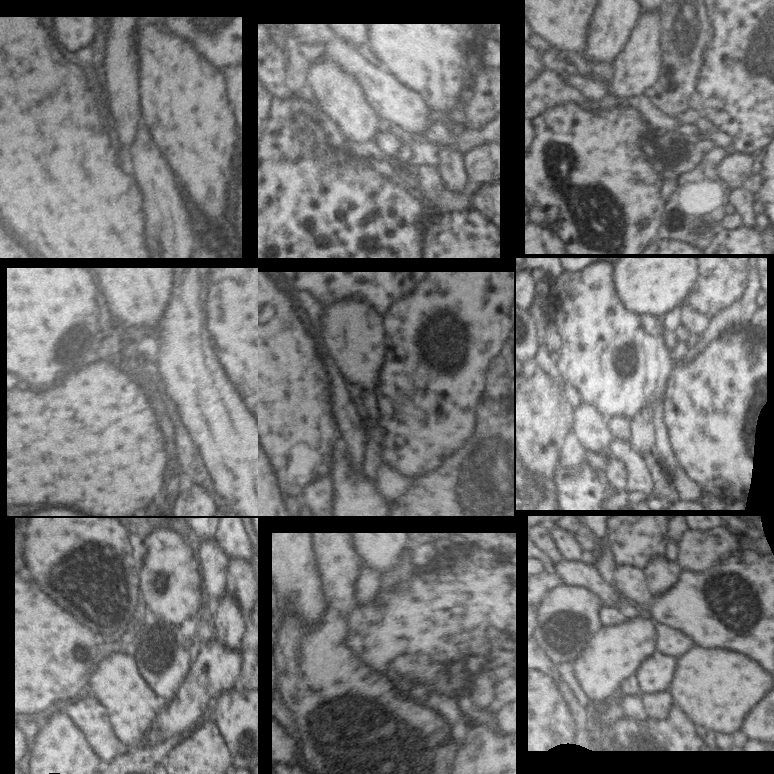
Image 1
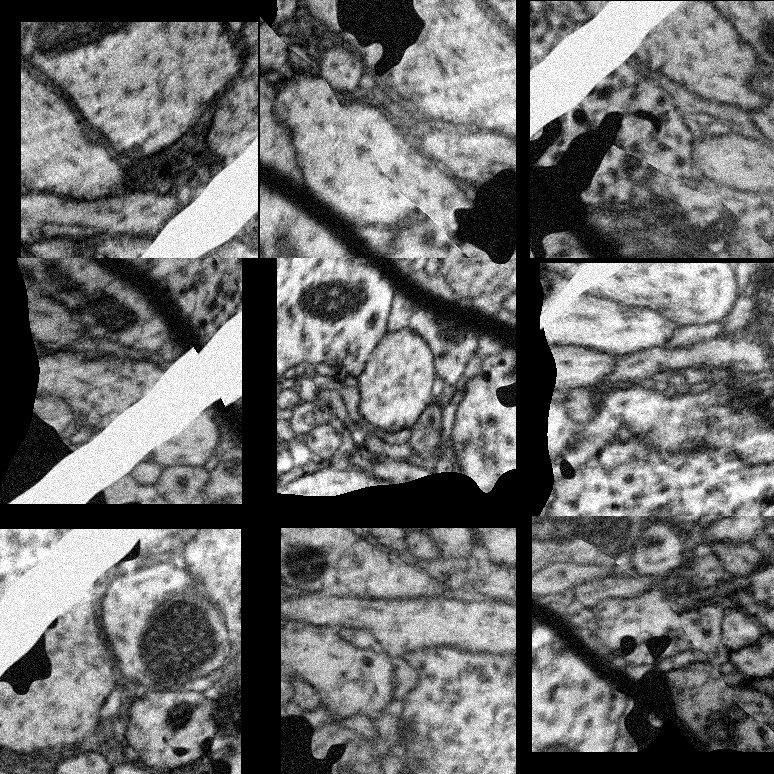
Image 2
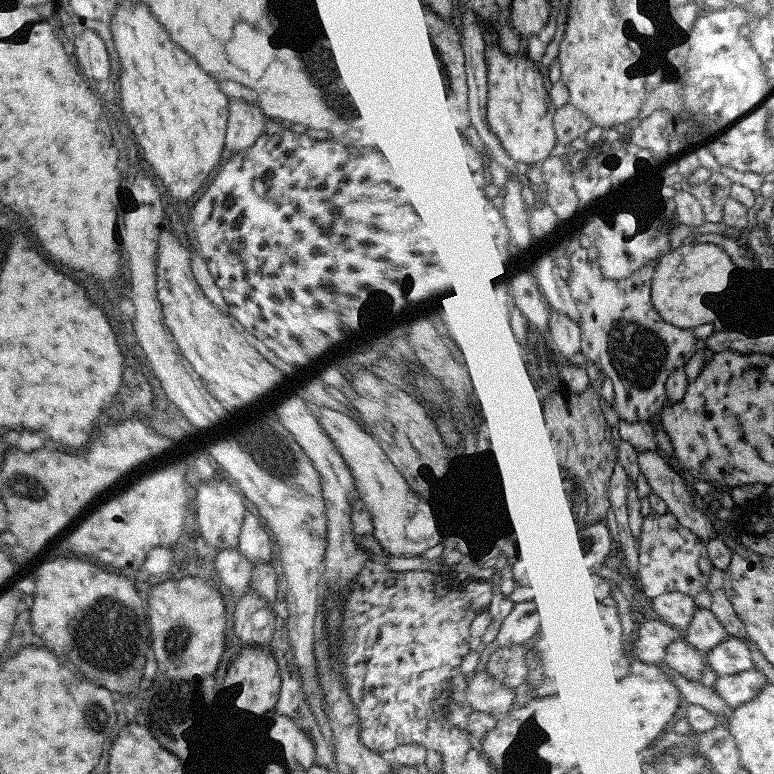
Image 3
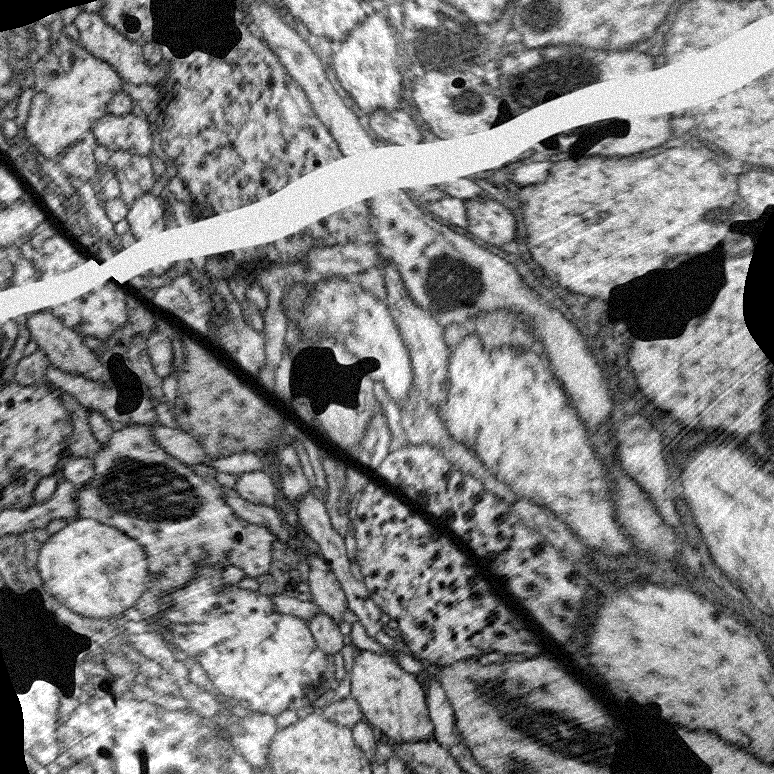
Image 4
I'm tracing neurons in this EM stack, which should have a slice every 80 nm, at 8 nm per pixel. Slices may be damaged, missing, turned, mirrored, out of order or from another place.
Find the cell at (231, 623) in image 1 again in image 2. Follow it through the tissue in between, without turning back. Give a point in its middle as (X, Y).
(452, 535)

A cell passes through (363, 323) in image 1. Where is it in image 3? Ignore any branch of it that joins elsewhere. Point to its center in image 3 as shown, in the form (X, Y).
(408, 437)

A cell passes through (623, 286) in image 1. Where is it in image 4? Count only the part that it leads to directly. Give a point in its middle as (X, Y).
(89, 568)

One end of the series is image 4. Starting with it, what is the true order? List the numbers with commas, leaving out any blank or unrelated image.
4, 3, 2, 1

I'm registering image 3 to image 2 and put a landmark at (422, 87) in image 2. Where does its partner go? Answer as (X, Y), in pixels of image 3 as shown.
(100, 156)

